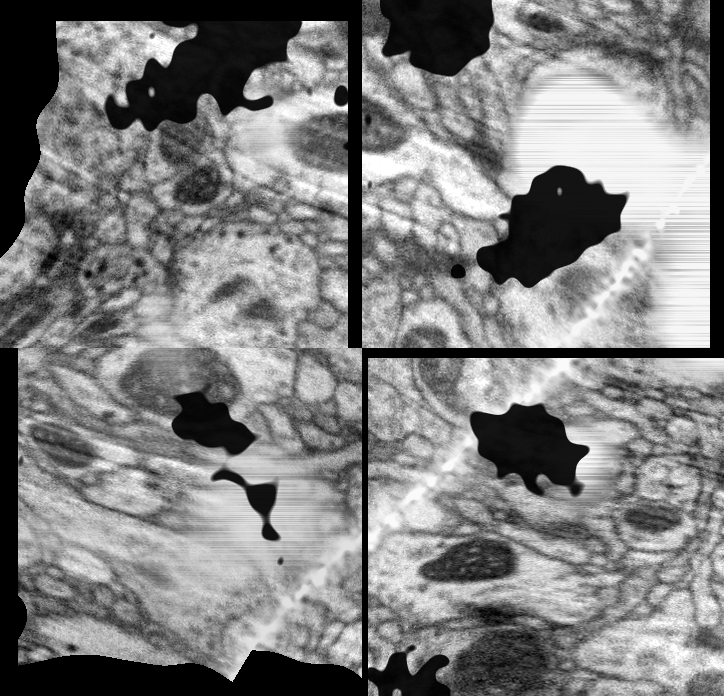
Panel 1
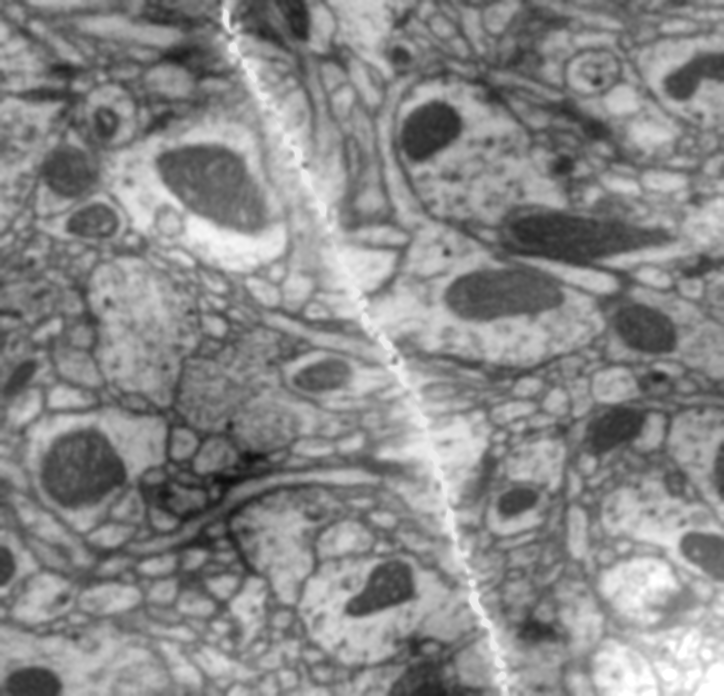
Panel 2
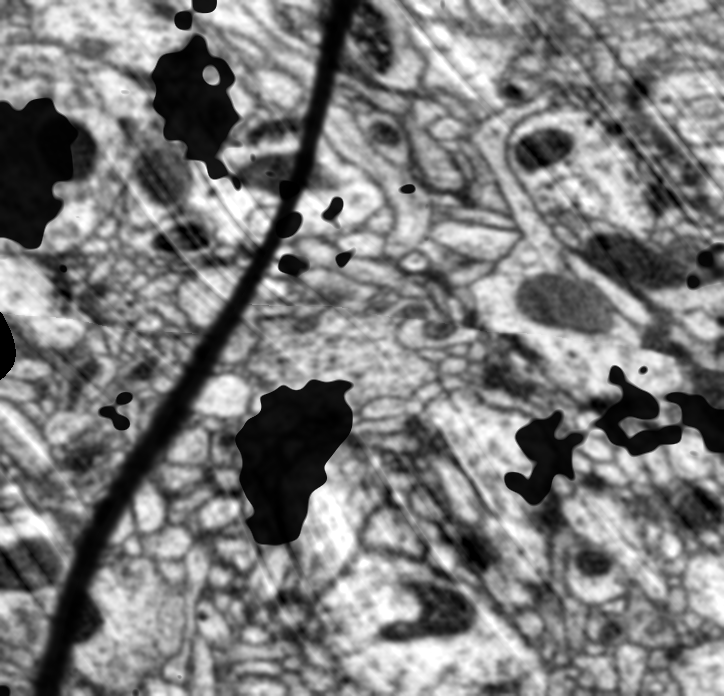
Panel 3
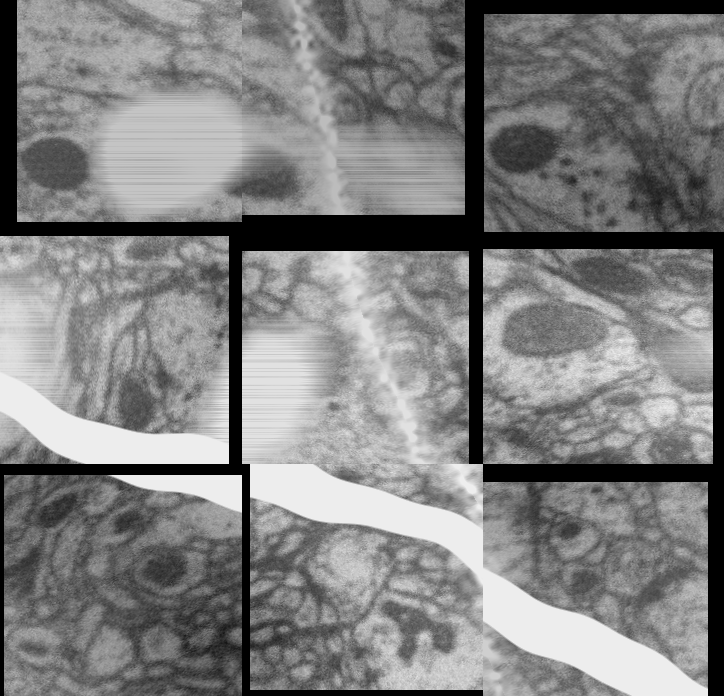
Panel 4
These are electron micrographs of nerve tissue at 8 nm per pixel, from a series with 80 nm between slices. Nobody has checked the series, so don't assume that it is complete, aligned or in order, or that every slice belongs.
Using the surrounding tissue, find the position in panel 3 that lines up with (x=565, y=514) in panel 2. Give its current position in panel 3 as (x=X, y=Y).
(x=648, y=594)

